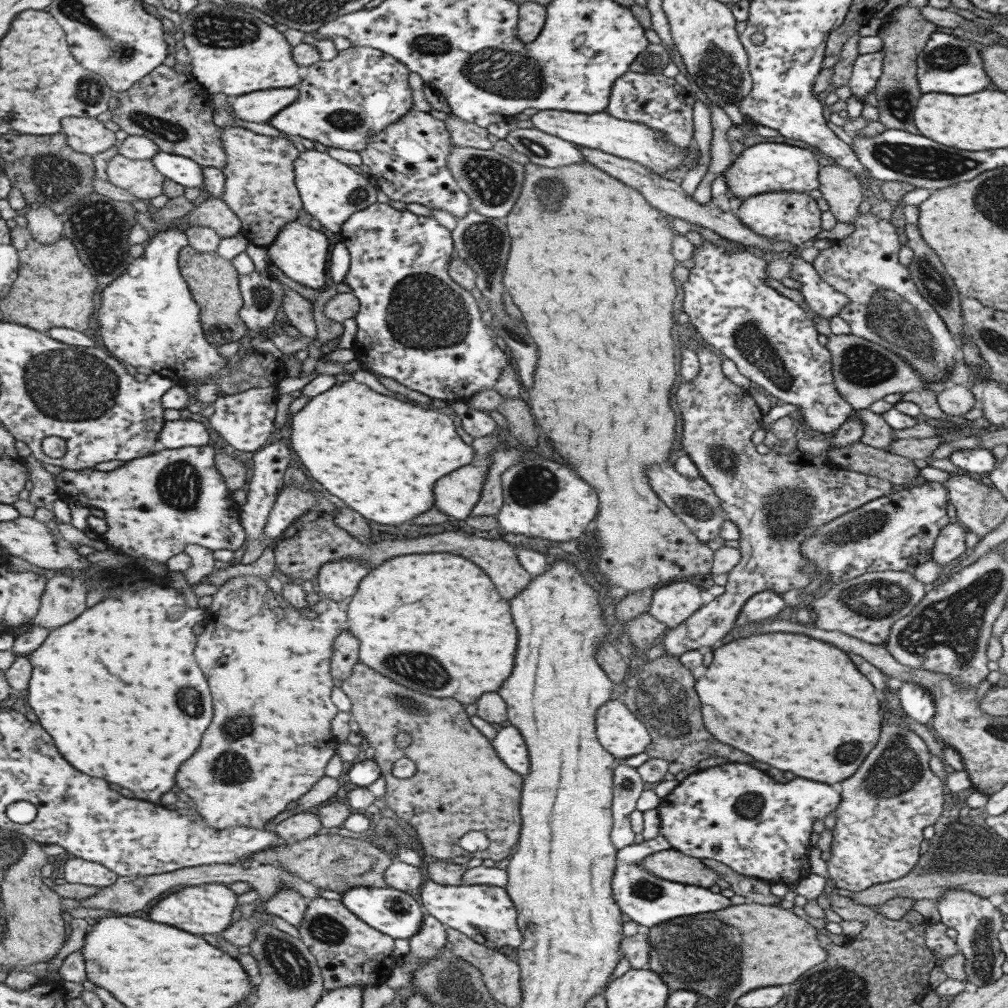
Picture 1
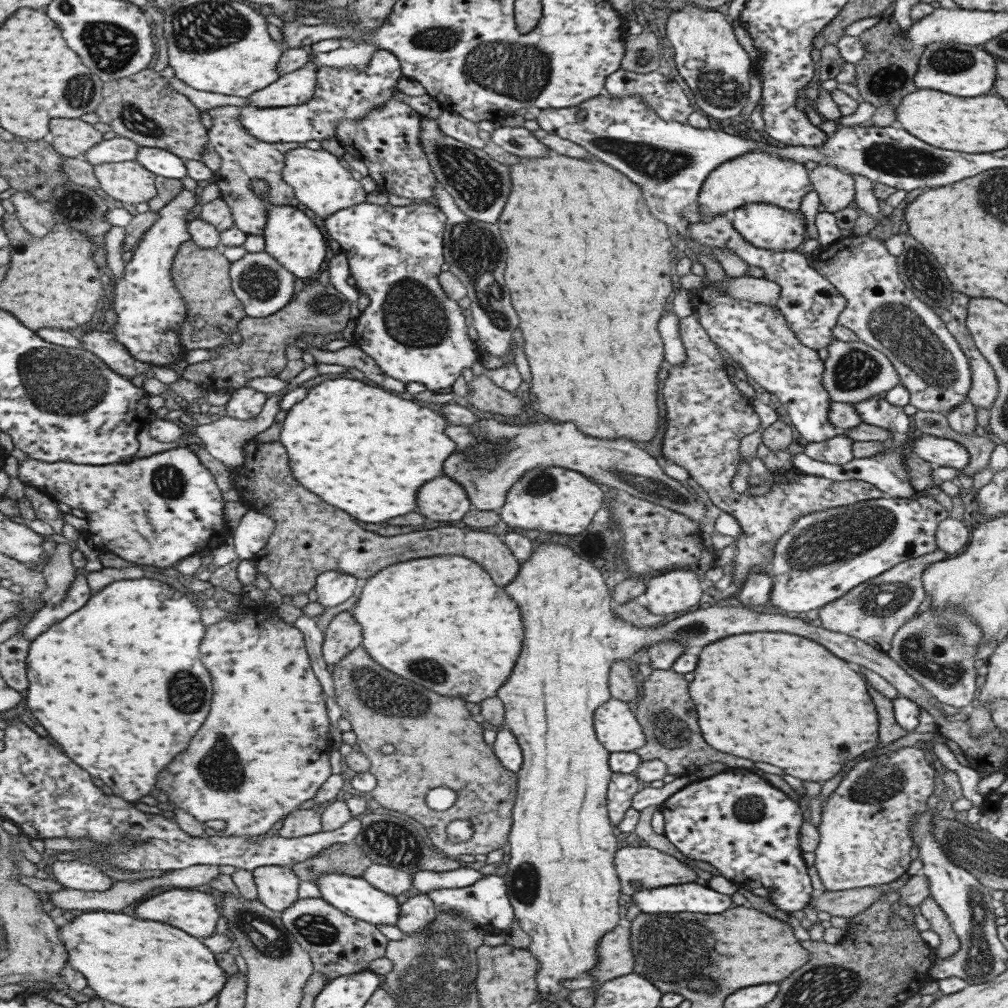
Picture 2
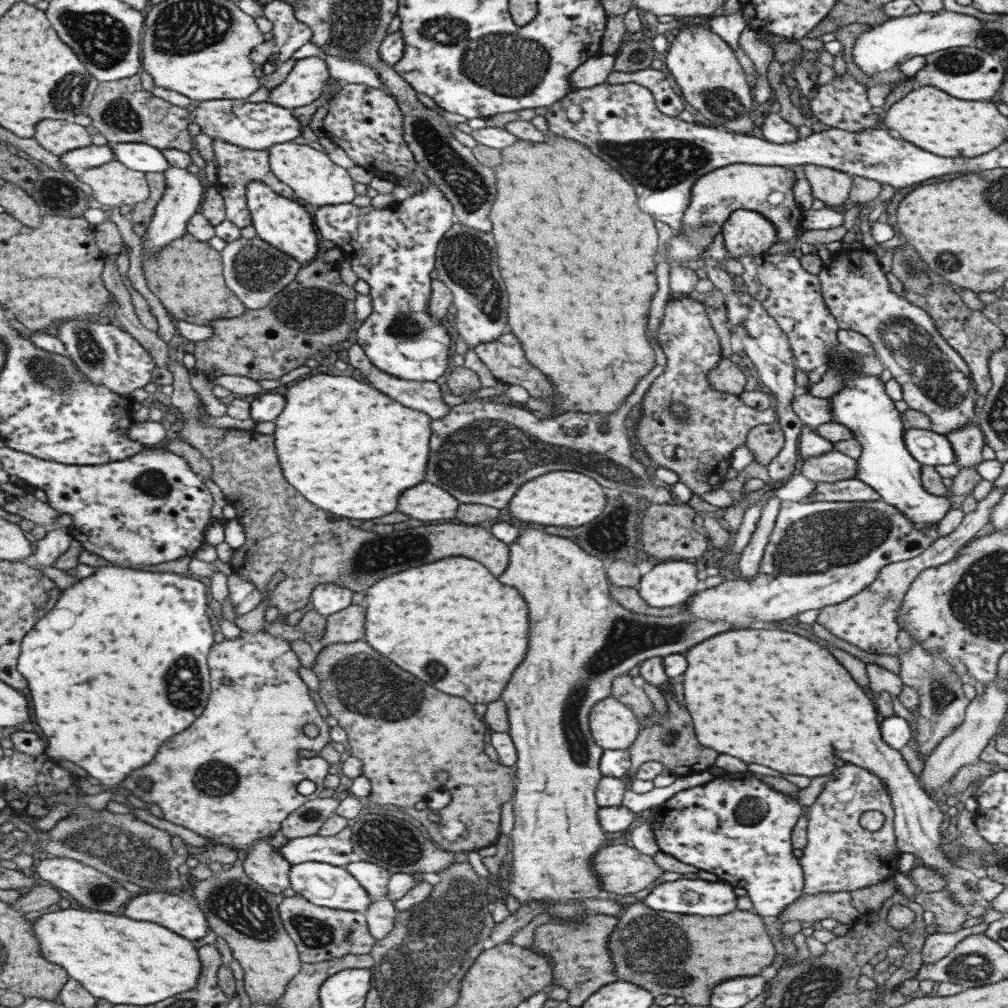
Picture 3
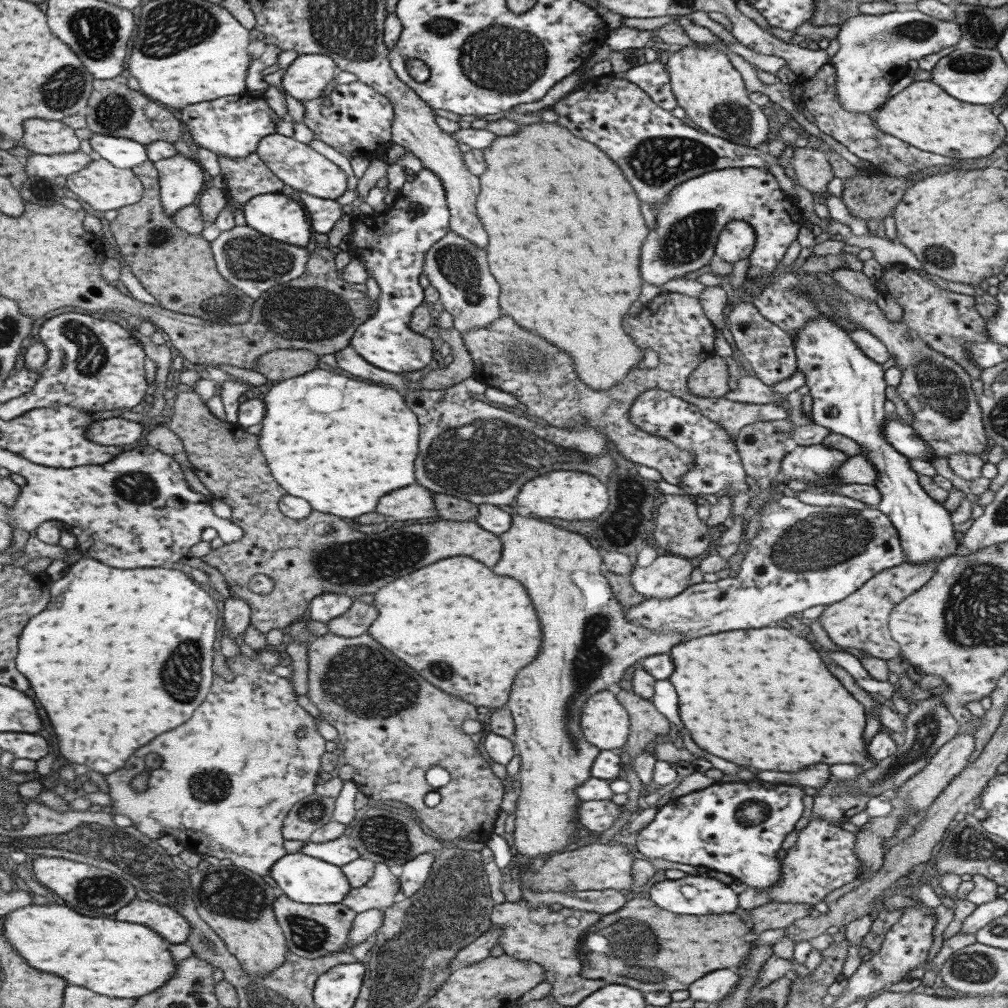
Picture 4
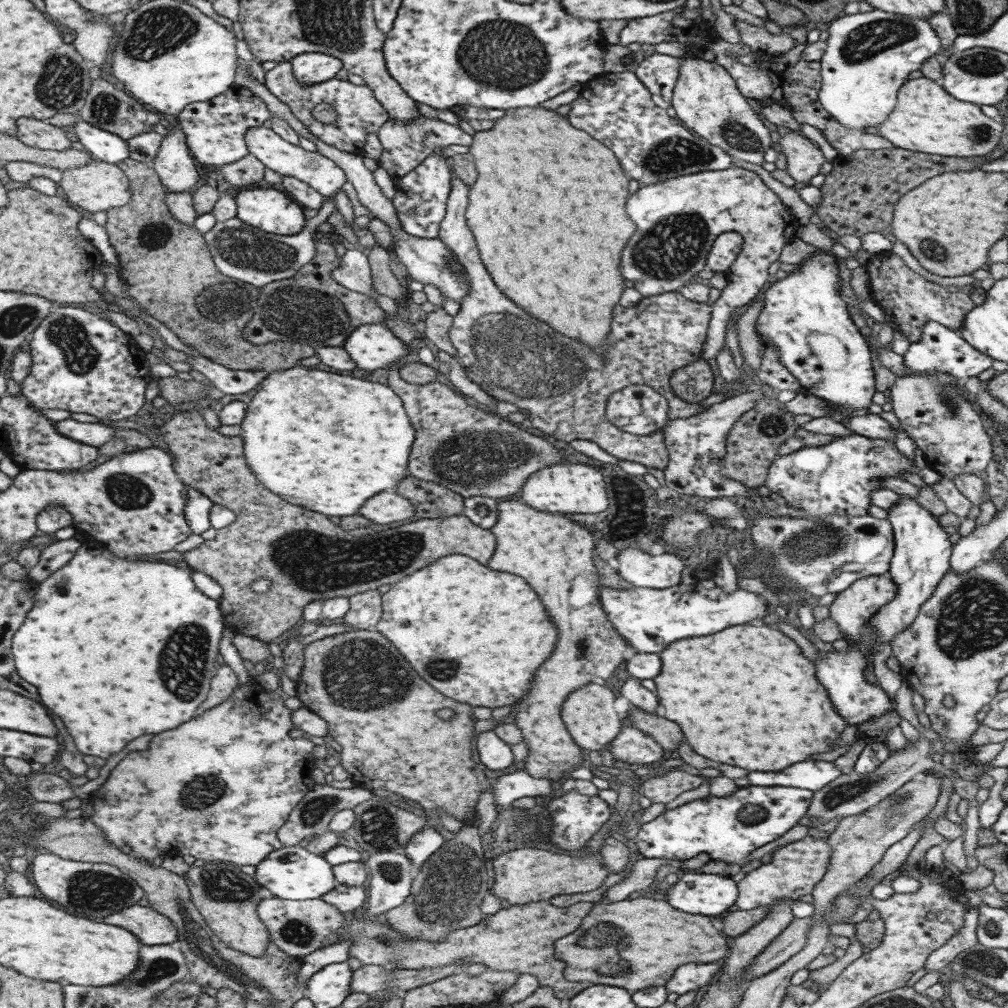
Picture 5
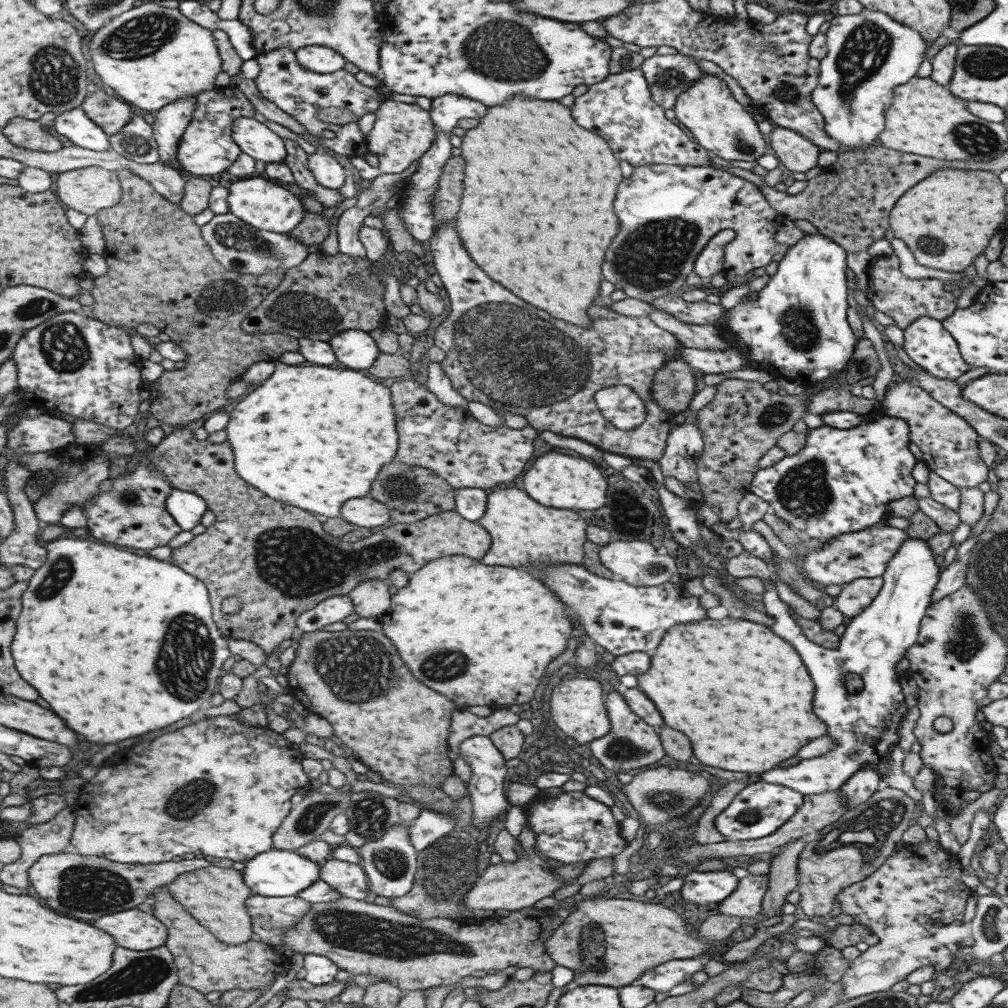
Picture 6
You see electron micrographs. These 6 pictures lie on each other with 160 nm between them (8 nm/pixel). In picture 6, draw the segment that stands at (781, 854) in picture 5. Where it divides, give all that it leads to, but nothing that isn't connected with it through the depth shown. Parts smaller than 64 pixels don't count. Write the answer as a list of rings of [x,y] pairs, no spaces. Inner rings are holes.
[[[749,874],[739,879],[735,890],[720,900],[717,910],[725,916],[736,916],[743,919],[757,917],[761,911],[767,881],[766,874]]]

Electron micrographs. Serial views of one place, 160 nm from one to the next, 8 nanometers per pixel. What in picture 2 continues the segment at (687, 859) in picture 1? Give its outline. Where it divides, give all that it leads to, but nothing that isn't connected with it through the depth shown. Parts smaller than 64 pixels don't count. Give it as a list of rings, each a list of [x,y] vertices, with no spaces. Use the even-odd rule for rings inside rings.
[[[626,846],[614,852],[613,866],[620,882],[620,893],[632,896],[641,889],[657,888],[674,884],[693,883],[697,875],[676,858],[657,849]]]

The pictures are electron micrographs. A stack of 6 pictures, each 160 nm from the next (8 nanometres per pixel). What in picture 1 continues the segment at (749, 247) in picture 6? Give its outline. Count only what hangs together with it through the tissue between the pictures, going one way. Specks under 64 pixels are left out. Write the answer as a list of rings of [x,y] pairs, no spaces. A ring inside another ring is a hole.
[[[760,142],[744,148],[731,161],[731,164],[725,170],[725,185],[731,199],[742,200],[762,193],[790,191],[797,193],[809,193],[819,187],[817,181],[818,170],[821,166],[817,164],[817,159],[811,151],[786,143]]]

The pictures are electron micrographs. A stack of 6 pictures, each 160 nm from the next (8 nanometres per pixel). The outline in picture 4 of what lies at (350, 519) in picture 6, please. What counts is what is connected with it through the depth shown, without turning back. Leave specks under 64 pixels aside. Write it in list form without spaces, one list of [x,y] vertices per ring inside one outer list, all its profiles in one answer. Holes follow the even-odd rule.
[[[405,486],[397,490],[395,494],[389,492],[381,496],[375,512],[389,516],[391,520],[419,520],[419,518],[429,518],[436,516],[433,506],[433,492],[424,486]]]

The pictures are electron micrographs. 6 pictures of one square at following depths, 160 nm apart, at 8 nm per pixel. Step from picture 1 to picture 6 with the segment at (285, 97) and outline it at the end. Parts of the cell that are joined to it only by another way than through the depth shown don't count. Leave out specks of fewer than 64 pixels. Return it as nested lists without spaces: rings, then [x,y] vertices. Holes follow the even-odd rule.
[[[317,45],[298,48],[294,53],[299,66],[319,74],[329,74],[342,69],[346,62],[338,52]]]

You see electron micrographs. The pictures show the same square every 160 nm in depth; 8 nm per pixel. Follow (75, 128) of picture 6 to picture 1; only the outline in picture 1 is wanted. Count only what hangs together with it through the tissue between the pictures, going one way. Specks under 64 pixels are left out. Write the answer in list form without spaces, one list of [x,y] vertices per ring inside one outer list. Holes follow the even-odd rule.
[[[158,150],[150,159],[165,179],[183,188],[199,188],[204,184],[203,167],[189,157]]]

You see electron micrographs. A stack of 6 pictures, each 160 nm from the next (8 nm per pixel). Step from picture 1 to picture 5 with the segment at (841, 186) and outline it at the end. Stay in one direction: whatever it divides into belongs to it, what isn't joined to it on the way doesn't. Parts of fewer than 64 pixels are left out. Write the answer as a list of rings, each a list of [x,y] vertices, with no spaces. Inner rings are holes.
[[[789,131],[780,136],[777,144],[780,152],[785,156],[785,172],[795,183],[807,185],[826,161],[816,144],[795,131]]]

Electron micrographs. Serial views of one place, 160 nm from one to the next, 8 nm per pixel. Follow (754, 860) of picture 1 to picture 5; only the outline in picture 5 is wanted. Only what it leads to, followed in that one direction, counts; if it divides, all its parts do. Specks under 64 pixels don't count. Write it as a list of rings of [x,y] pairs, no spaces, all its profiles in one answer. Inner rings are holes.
[[[748,785],[746,788],[738,788],[737,791],[733,792],[733,794],[725,797],[711,797],[711,795],[706,794],[705,798],[701,800],[693,800],[693,802],[687,802],[687,804],[683,804],[682,806],[677,806],[677,808],[673,808],[669,811],[663,811],[660,813],[655,819],[648,821],[647,823],[643,823],[639,830],[637,831],[636,836],[632,839],[636,848],[641,854],[641,856],[645,858],[658,858],[658,859],[669,859],[669,860],[687,860],[692,859],[693,856],[705,854],[707,859],[719,859],[725,862],[731,862],[733,864],[737,864],[739,868],[744,864],[747,864],[750,860],[746,858],[747,853],[751,852],[751,850],[755,850],[755,848],[759,848],[759,846],[763,846],[763,844],[767,844],[767,842],[773,842],[773,840],[777,840],[779,836],[785,834],[787,830],[789,830],[793,825],[795,825],[798,820],[804,815],[804,812],[809,808],[809,804],[811,804],[811,800],[813,800],[813,793],[810,791],[794,788],[794,787],[778,787],[778,786],[753,786]]]

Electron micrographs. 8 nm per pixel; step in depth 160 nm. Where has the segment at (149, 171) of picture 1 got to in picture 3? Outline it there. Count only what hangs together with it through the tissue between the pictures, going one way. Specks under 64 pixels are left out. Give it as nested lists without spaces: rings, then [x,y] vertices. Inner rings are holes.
[[[115,160],[87,169],[78,176],[78,180],[90,187],[92,196],[104,208],[134,206],[145,202],[151,194],[145,173],[127,168]]]

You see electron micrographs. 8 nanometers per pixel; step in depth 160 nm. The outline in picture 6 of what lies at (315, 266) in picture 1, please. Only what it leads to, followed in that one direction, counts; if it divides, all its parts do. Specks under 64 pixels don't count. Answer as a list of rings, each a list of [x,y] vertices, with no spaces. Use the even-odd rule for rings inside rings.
[[[264,175],[239,179],[228,188],[227,205],[229,213],[250,227],[274,233],[288,233],[301,222],[305,211],[300,199],[281,188],[273,180]]]

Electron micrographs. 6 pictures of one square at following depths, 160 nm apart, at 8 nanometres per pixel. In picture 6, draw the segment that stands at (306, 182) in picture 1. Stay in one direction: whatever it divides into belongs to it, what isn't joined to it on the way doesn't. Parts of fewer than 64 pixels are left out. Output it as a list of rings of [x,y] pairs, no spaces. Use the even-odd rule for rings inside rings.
[[[253,117],[233,119],[232,139],[243,154],[264,163],[284,163],[284,142]],[[323,152],[308,154],[307,164],[317,186],[327,190],[338,190],[344,185],[347,173],[331,156]]]

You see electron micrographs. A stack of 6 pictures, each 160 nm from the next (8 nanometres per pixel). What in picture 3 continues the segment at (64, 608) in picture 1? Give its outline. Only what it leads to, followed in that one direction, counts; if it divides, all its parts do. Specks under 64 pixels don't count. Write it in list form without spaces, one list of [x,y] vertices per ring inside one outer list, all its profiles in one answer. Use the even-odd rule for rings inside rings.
[[[57,527],[50,530],[45,538],[37,542],[34,554],[36,562],[53,567],[55,560],[71,548],[73,539],[73,532],[69,528]]]

